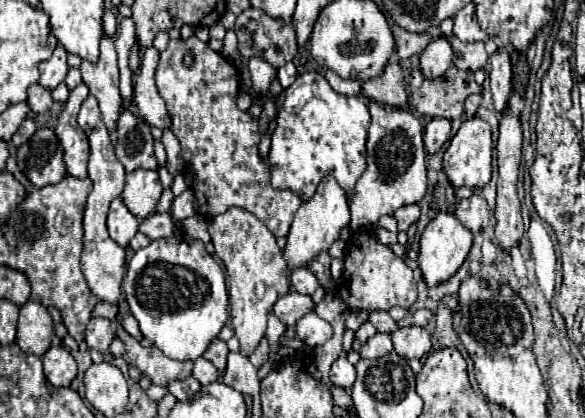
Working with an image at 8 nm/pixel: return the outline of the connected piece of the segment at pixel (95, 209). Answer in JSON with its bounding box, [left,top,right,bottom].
[77,96,125,302]

